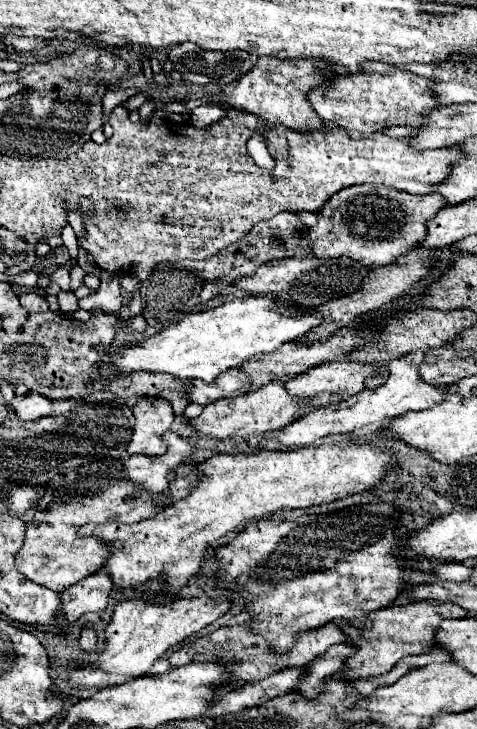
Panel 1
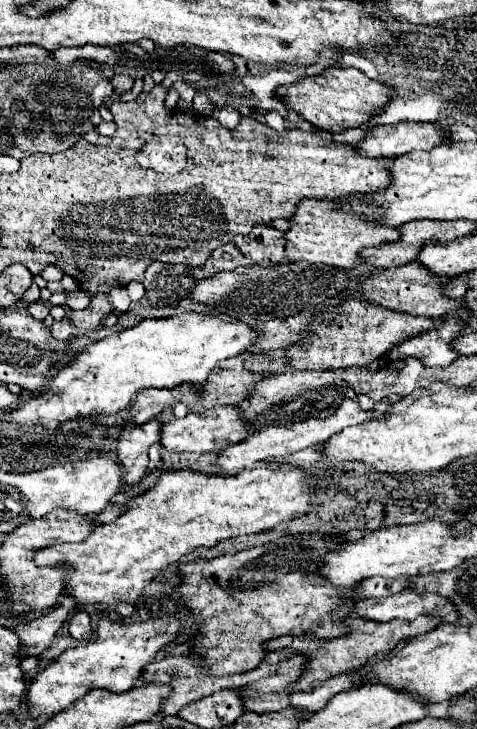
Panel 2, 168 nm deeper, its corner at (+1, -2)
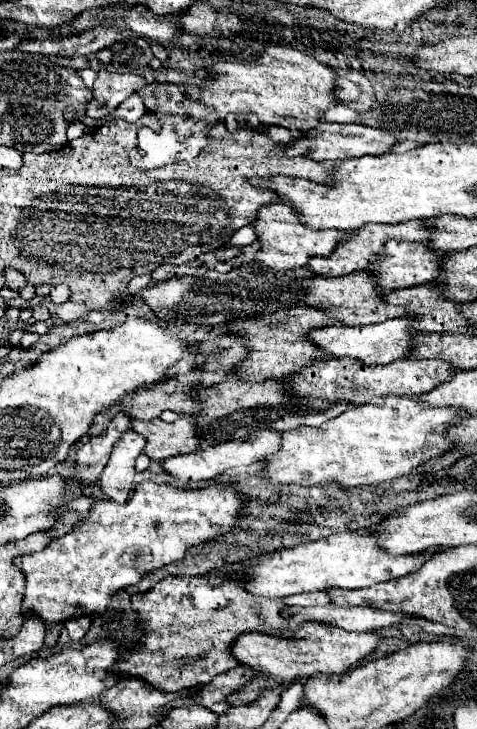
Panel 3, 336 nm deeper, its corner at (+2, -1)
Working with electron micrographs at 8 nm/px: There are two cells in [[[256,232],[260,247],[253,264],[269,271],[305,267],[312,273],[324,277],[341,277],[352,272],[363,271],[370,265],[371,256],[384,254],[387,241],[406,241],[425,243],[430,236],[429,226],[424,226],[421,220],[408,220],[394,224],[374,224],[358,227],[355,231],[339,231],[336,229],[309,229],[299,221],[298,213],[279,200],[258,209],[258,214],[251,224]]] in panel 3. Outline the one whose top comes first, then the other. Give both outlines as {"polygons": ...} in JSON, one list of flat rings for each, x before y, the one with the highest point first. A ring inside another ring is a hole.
{"polygons":[[[279,200,258,209,258,214,251,224,256,232,257,242,260,247,257,256,253,258,253,264,269,271,280,272,280,270,305,267,310,258,315,256,326,257,334,252,338,242,350,235,348,231,336,229,317,230,309,229,299,221,298,213,289,208]],[[408,220,402,223,394,224,374,224,358,227,355,231,351,231,347,238,341,239,334,248,334,252,329,256,315,256,308,261,308,269,312,273,323,275,324,277,341,277,352,272,363,271,365,267,370,265,371,256,384,254,385,244,387,241,406,241,425,243,430,236,429,226,424,226,421,220]]]}

